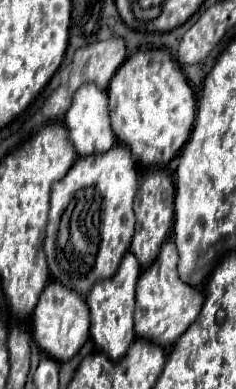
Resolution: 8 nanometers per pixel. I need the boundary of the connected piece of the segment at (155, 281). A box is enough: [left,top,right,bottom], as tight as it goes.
[135,239,203,347]

